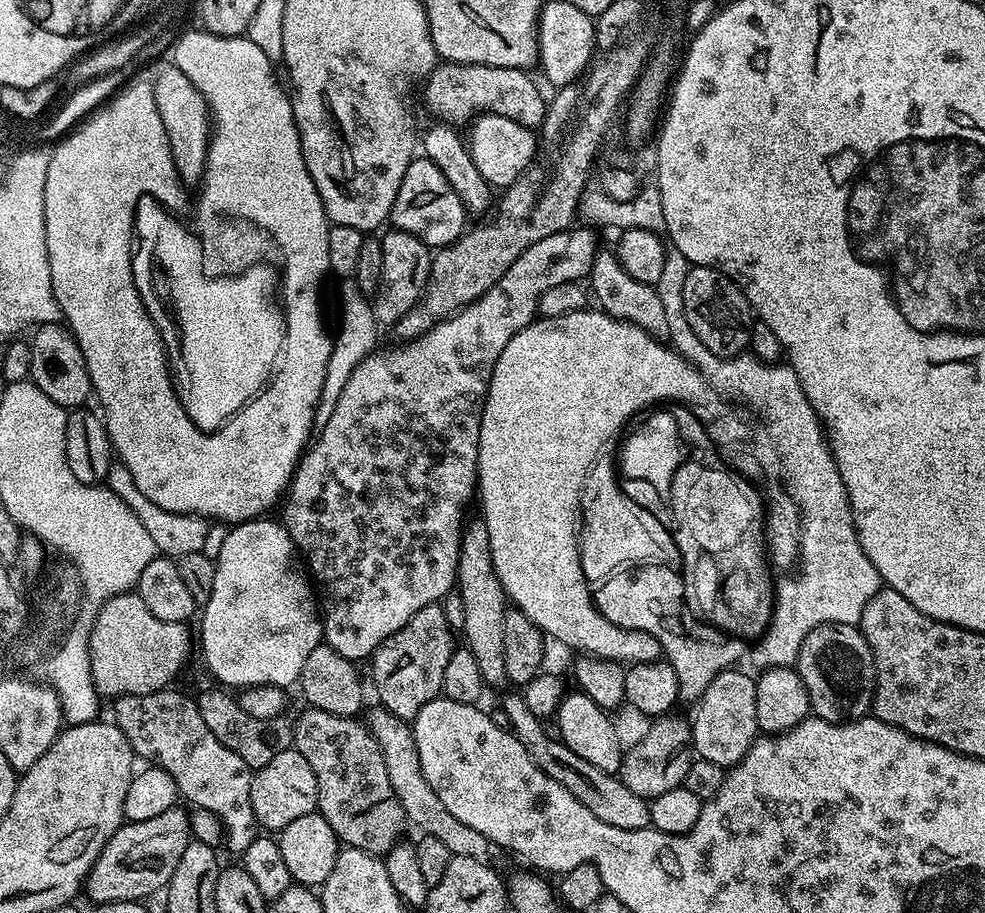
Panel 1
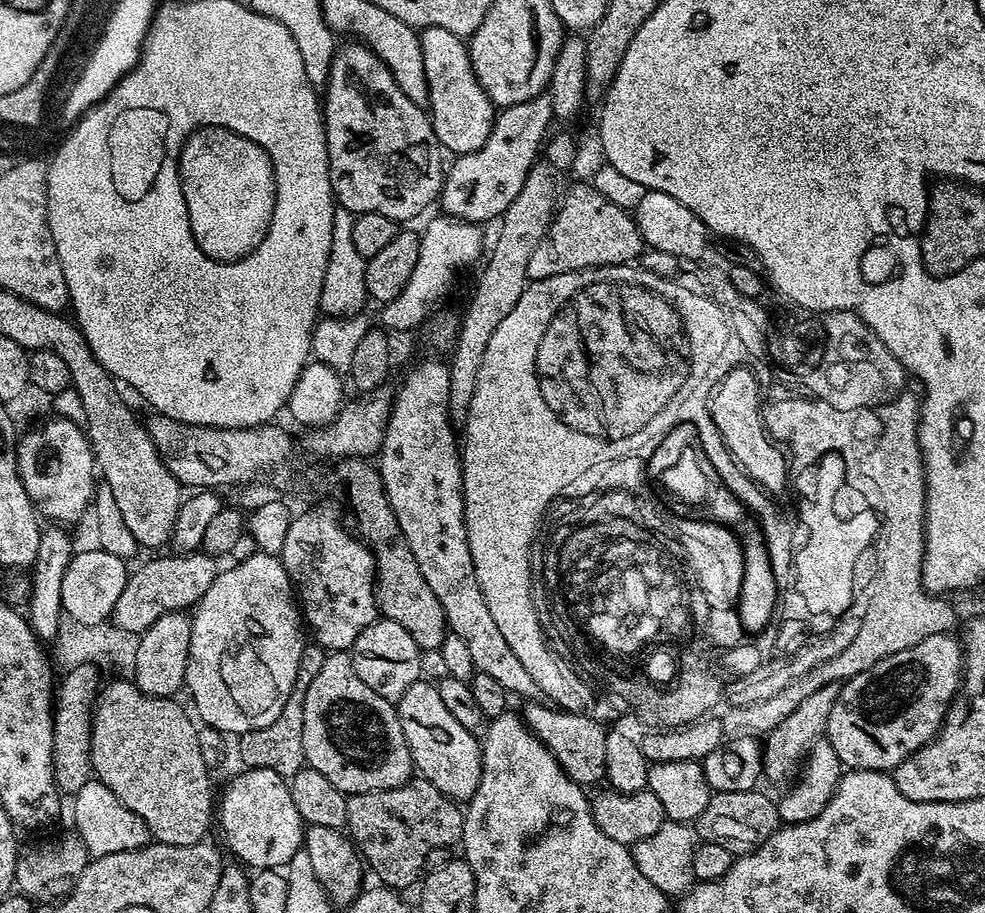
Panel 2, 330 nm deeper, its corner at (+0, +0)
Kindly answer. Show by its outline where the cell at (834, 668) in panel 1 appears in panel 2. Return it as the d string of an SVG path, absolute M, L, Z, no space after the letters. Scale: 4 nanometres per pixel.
M939 632L922 642L918 642L918 646L907 648L906 650L898 650L898 654L890 654L886 658L882 658L882 662L874 662L874 666L870 666L868 670L862 670L860 674L854 674L849 680L843 681L840 697L833 702L826 725L826 738L830 742L830 746L834 746L834 754L838 754L841 765L848 770L874 770L875 772L891 773L899 764L906 762L906 758L910 758L920 748L932 743L936 738L936 733L944 725L944 717L948 715L954 701L957 699L958 693L961 691L962 673L965 667L966 656L962 651L961 641L957 637L955 640L952 634Z

